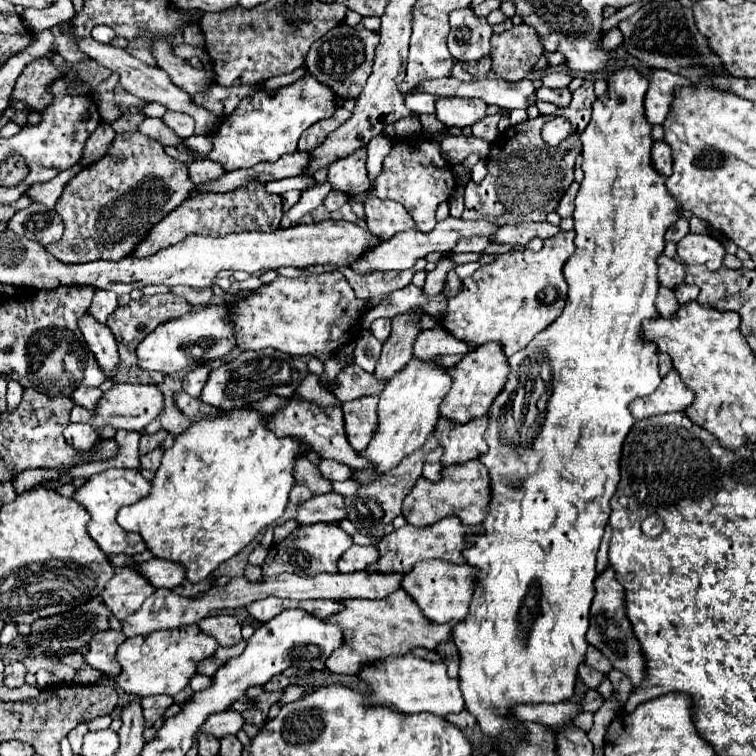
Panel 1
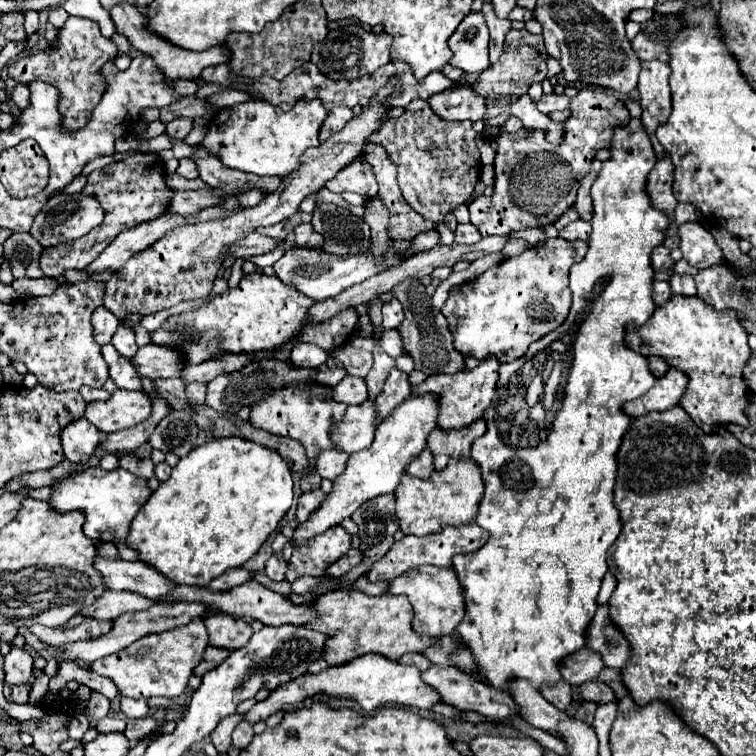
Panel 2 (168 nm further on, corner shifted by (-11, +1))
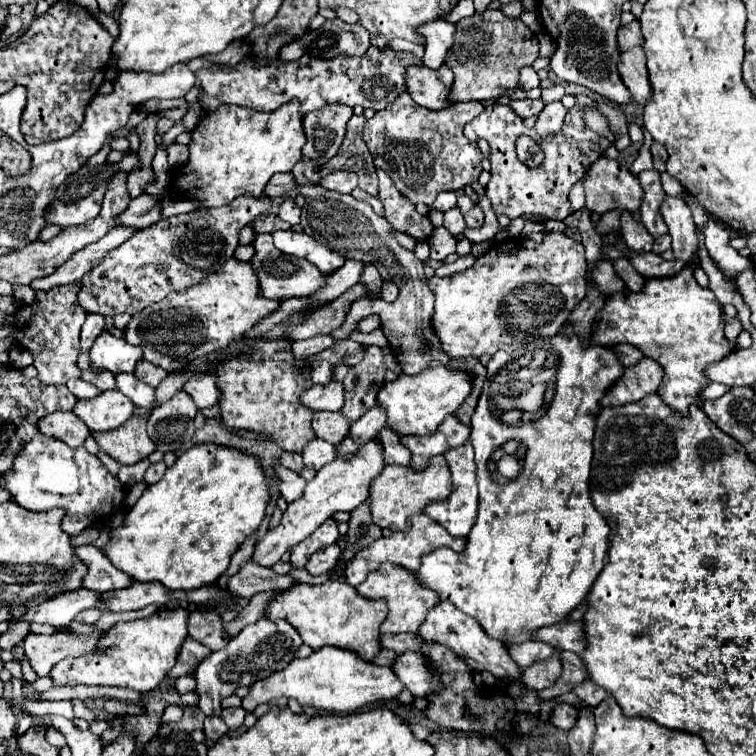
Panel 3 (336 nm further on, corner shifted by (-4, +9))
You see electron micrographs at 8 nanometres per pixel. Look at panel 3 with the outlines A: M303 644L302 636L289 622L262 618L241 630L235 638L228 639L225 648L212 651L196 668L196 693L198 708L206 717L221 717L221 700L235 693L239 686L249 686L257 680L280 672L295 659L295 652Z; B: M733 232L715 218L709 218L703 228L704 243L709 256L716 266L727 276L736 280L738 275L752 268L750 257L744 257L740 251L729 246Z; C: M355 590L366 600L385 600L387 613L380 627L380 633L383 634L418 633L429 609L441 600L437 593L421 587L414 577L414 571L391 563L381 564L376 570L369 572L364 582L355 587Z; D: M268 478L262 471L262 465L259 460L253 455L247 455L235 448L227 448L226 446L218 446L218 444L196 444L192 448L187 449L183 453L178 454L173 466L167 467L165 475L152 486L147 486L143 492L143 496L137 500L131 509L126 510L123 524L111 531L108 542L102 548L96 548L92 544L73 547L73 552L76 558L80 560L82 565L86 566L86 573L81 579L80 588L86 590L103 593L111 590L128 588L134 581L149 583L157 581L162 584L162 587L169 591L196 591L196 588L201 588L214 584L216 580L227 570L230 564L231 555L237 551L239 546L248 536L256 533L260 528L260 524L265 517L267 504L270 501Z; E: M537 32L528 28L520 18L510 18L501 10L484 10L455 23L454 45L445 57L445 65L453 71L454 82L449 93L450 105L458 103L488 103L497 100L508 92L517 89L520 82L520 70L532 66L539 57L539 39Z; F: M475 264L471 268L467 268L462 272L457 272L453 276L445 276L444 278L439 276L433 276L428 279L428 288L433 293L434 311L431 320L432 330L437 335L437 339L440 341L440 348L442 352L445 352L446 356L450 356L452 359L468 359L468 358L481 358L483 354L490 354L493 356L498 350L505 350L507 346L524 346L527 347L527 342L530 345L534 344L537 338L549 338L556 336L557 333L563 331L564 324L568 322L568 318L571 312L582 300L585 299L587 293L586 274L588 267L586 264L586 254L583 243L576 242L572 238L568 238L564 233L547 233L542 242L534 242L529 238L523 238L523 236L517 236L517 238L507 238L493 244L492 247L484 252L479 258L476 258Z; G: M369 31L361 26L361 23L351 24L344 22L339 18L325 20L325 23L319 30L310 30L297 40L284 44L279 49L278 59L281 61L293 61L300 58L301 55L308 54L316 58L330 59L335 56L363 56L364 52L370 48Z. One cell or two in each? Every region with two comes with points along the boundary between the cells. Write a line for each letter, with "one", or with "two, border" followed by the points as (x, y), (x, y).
A: one
B: one
C: one
D: two, border (100, 549), (117, 568), (133, 581)
E: one
F: one
G: one

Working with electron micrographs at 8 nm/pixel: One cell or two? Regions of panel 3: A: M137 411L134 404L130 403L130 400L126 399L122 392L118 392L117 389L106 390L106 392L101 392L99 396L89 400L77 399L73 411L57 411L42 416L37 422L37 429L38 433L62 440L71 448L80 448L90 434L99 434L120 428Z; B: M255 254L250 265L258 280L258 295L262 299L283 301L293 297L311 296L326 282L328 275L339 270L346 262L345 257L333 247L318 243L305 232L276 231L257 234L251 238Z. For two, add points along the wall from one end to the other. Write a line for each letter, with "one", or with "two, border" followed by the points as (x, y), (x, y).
A: two, border (72, 411), (83, 422), (91, 433)
B: two, border (271, 233), (272, 243), (278, 250), (297, 258), (307, 259), (322, 274), (327, 275)

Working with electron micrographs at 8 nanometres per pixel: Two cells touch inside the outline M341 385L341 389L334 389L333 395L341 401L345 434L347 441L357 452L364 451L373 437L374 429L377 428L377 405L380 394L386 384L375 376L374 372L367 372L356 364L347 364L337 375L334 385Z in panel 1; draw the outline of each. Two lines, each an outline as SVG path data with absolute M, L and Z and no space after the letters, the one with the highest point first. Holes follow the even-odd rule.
M347 364L337 375L334 385L341 385L341 389L334 389L333 395L341 403L348 403L366 396L380 396L386 384L375 376L374 372L367 372L356 364Z
M380 396L360 397L342 403L347 441L357 452L364 451L377 428L377 405Z

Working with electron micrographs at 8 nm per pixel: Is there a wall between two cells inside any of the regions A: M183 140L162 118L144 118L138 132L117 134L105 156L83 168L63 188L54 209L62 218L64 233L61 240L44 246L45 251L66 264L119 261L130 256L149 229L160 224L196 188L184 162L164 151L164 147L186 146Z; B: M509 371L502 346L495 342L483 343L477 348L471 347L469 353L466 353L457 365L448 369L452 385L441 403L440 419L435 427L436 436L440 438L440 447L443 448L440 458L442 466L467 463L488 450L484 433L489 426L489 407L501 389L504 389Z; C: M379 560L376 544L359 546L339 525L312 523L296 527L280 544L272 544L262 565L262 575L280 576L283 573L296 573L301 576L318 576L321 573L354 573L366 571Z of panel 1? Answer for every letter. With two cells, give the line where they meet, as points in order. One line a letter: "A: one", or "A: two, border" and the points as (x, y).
A: two, border (138, 132), (140, 131), (152, 137), (164, 146)
B: two, border (486, 416), (478, 416), (464, 423), (453, 422), (442, 416), (440, 417)
C: two, border (353, 543), (337, 561), (336, 568), (338, 571)

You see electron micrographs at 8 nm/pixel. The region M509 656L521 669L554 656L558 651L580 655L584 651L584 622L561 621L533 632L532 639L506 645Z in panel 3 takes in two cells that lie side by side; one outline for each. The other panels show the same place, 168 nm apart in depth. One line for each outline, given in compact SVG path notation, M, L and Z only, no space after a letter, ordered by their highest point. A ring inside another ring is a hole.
M561 621L543 626L533 632L532 640L551 644L557 651L571 651L580 655L584 651L584 622Z
M532 639L518 644L506 645L506 647L509 656L521 669L558 653L551 644Z

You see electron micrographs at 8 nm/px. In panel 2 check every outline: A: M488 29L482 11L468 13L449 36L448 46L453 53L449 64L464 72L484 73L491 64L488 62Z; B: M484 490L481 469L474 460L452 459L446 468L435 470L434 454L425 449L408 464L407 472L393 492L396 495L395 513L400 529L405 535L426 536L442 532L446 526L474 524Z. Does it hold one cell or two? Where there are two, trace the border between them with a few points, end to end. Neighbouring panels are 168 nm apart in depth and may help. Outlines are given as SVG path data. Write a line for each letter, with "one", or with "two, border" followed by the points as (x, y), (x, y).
A: one
B: two, border (435, 470), (425, 479), (405, 474)

